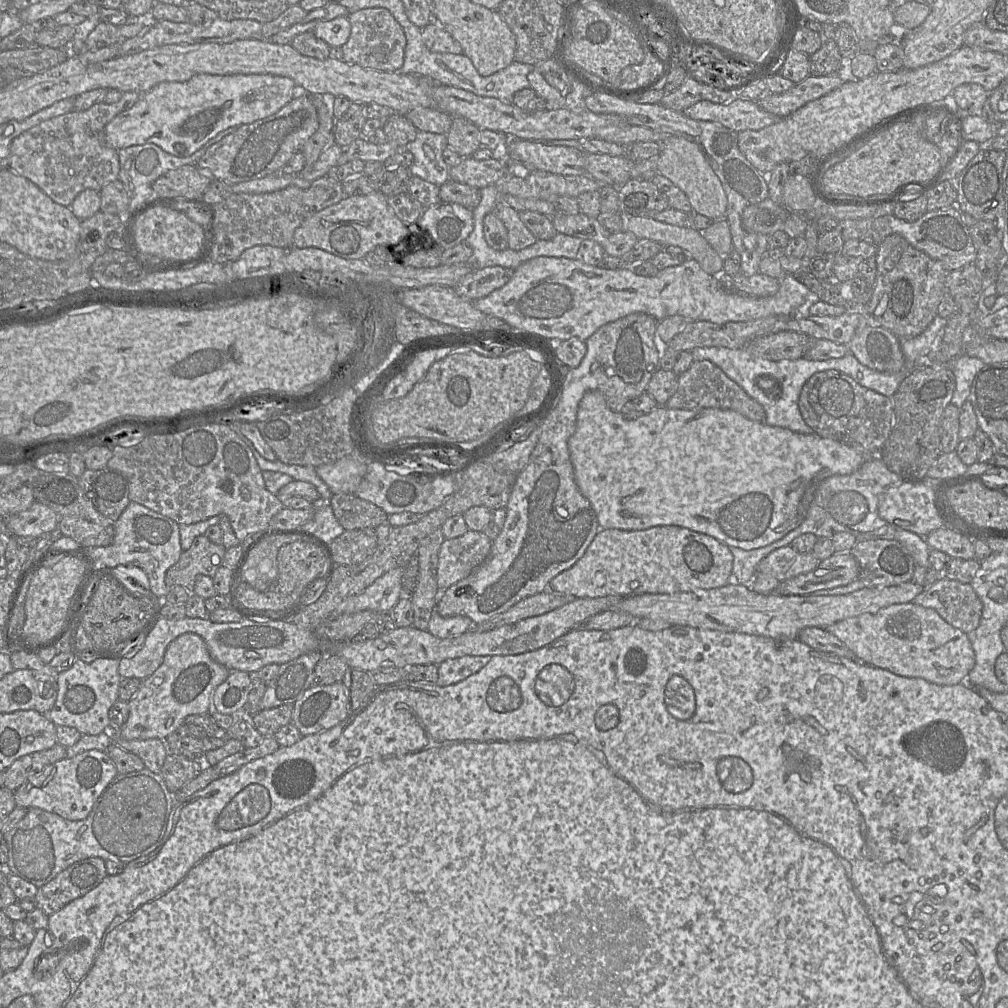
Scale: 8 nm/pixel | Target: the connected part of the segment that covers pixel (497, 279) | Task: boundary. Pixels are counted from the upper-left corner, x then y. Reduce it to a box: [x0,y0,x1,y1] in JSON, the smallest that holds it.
[453,266,514,301]

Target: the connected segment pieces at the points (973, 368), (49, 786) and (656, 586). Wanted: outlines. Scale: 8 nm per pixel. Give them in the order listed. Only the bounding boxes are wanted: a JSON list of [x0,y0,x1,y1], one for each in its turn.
[[950,355,986,408],[14,750,118,821],[548,525,733,598]]

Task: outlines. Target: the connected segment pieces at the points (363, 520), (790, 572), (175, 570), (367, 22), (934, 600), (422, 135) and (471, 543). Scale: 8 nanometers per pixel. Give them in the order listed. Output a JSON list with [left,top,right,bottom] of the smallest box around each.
[[329,494,389,531],[756,545,819,583],[165,535,226,593],[342,8,407,72],[914,577,982,634],[405,131,450,187],[438,529,492,595]]

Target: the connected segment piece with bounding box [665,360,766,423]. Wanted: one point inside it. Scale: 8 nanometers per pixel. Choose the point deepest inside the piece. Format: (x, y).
(704, 385)

